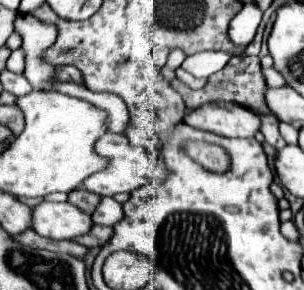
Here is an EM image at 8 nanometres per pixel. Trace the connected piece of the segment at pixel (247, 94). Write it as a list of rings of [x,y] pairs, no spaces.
[[[232,56],[232,60],[230,60],[220,72],[212,74],[212,76],[208,78],[206,86],[200,88],[200,90],[188,88],[188,86],[182,84],[178,78],[174,78],[170,84],[172,84],[172,88],[184,98],[188,110],[196,110],[198,106],[208,104],[208,102],[234,102],[234,104],[240,104],[240,106],[250,108],[250,110],[260,112],[260,114],[272,114],[272,112],[266,108],[266,98],[264,98],[264,94],[266,94],[268,86],[266,86],[266,80],[264,80],[264,76],[262,76],[262,68],[260,68],[260,58],[258,58],[258,56],[244,56],[244,58]]]

